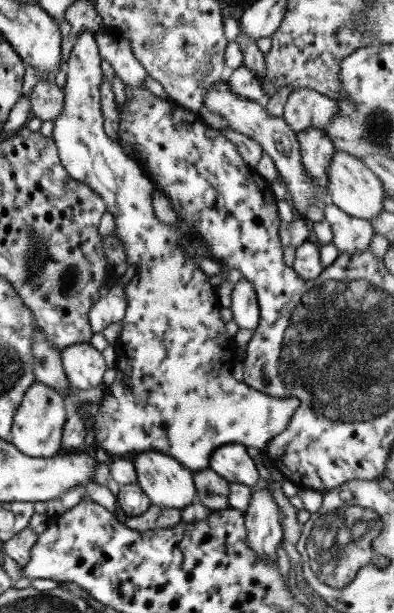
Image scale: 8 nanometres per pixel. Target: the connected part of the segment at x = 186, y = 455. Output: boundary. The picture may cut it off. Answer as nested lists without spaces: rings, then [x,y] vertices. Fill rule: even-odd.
[[[83,31],[76,37],[75,44],[69,52],[67,59],[67,73],[66,82],[62,88],[64,93],[62,112],[54,119],[53,129],[52,129],[52,140],[57,148],[58,158],[60,159],[60,164],[65,168],[65,171],[77,181],[87,184],[106,205],[106,211],[108,211],[115,218],[115,232],[114,235],[119,239],[120,244],[123,246],[123,253],[125,253],[125,258],[127,265],[134,265],[136,267],[133,278],[124,285],[123,295],[125,295],[125,310],[121,325],[121,339],[118,339],[119,345],[123,349],[133,349],[135,353],[115,353],[115,379],[113,383],[107,387],[104,396],[102,397],[101,403],[94,407],[92,423],[89,429],[89,446],[97,451],[101,449],[101,455],[103,454],[117,454],[121,455],[124,453],[134,452],[135,454],[139,452],[146,451],[156,451],[162,453],[163,455],[171,456],[175,461],[178,461],[183,467],[188,470],[197,471],[203,470],[208,467],[208,459],[218,447],[225,444],[243,444],[247,447],[254,447],[255,449],[260,449],[263,451],[267,442],[276,435],[279,435],[289,423],[295,408],[300,402],[295,398],[283,398],[271,397],[270,395],[265,395],[260,391],[255,391],[251,389],[247,384],[243,382],[235,381],[232,377],[232,368],[236,360],[236,355],[234,352],[236,350],[233,337],[229,336],[225,332],[225,323],[219,318],[219,311],[221,305],[217,300],[217,293],[213,291],[214,287],[209,285],[209,277],[202,273],[202,271],[197,267],[194,259],[190,259],[183,253],[183,248],[190,245],[190,238],[181,226],[167,227],[159,223],[157,218],[153,215],[153,208],[151,208],[151,196],[150,194],[154,191],[153,182],[149,179],[149,176],[142,170],[142,168],[134,161],[133,157],[128,156],[123,153],[123,149],[119,144],[119,141],[113,141],[107,137],[102,126],[102,113],[99,103],[99,84],[101,78],[101,69],[99,68],[99,61],[101,57],[98,54],[98,47],[96,46],[96,41],[94,38],[94,33],[89,31]]]

